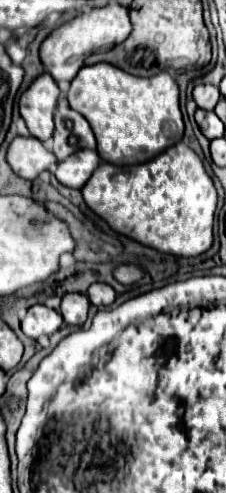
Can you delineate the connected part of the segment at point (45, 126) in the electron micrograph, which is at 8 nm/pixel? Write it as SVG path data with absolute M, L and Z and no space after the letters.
M42 73L20 97L20 115L34 135L40 141L52 137L54 131L54 109L60 89L52 81L50 73Z

